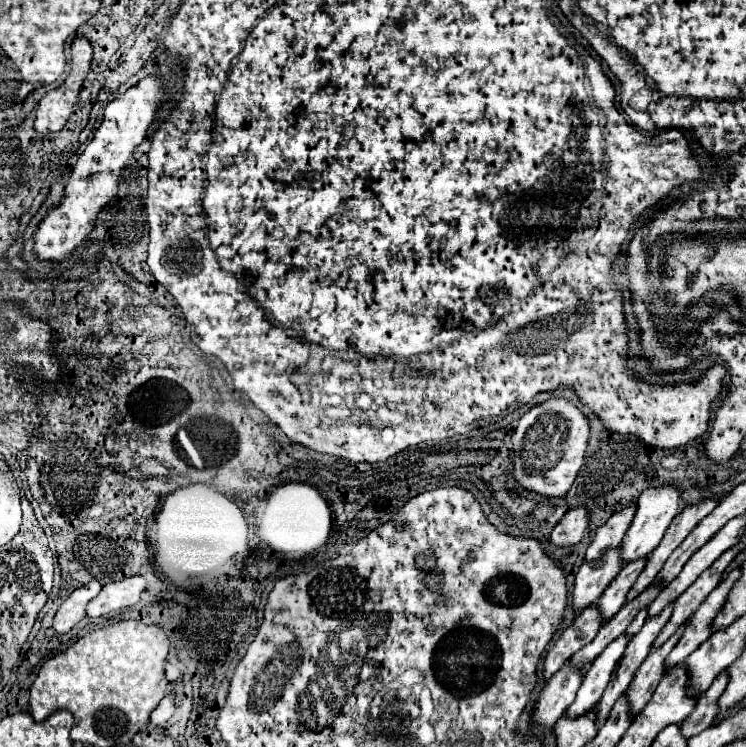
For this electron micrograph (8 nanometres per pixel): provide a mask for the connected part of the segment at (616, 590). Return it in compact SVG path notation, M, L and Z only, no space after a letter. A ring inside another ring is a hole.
M635 560L631 564L627 564L615 578L613 582L607 586L607 590L601 594L601 598L597 600L597 608L599 608L599 614L603 618L603 622L611 620L623 606L625 598L627 598L627 592L631 590L633 582L637 580L637 576L641 574L641 570L645 568L645 560Z

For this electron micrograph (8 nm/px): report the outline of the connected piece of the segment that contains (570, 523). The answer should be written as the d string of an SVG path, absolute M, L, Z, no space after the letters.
M585 508L569 510L569 512L561 518L561 522L553 528L553 532L549 534L549 542L551 542L555 548L579 544L581 538L583 538L583 532L585 532L585 528L587 528L587 522L589 522L589 516L587 516L587 510L585 510Z

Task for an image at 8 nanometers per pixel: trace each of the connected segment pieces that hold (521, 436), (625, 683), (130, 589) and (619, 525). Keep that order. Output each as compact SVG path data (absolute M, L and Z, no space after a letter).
M551 398L525 412L511 436L511 474L517 484L543 498L565 496L571 488L589 440L589 420L565 398Z
M669 604L659 616L649 618L645 622L645 626L641 628L641 632L635 634L629 640L627 652L623 652L623 660L619 660L619 668L615 668L615 676L611 676L611 684L607 686L607 692L603 692L603 700L599 700L599 704L597 704L597 714L595 714L597 728L601 728L605 724L605 720L609 716L613 704L629 688L629 684L631 684L637 668L641 666L641 662L649 654L653 640L661 632L663 624L671 618L671 612L673 612L673 604Z
M129 576L119 582L109 582L101 588L101 592L87 604L87 616L97 618L109 614L113 610L121 610L139 602L141 592L145 590L143 576Z
M629 506L621 512L615 512L595 534L593 542L589 544L583 560L585 562L593 562L593 560L599 560L607 550L611 548L619 548L631 520L633 520L633 514L635 514L635 506Z

